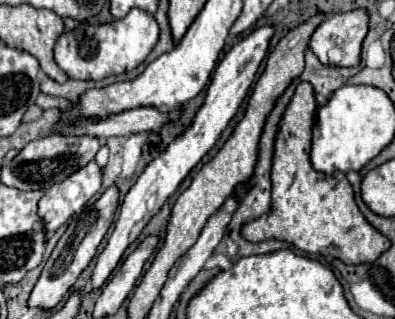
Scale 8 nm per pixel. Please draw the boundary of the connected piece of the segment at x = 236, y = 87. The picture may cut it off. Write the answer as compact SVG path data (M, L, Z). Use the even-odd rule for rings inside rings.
M259 27L255 31L251 31L247 37L243 37L225 57L223 61L217 65L211 83L207 87L207 95L203 105L199 107L199 111L195 113L191 125L179 133L167 147L165 151L159 153L159 157L155 157L139 175L139 179L133 183L133 187L127 191L121 207L119 207L119 219L115 223L115 229L103 249L103 253L97 257L97 263L93 267L91 273L91 291L99 289L109 275L113 273L113 269L119 265L125 249L141 235L141 231L145 229L145 225L149 223L149 219L165 205L165 201L179 189L179 185L183 183L183 179L191 173L191 169L207 155L207 151L215 145L215 141L219 139L219 135L223 133L223 129L227 127L227 123L233 119L233 115L237 113L239 105L243 103L253 77L263 61L263 57L267 55L267 47L269 47L269 39L273 35L273 27Z

